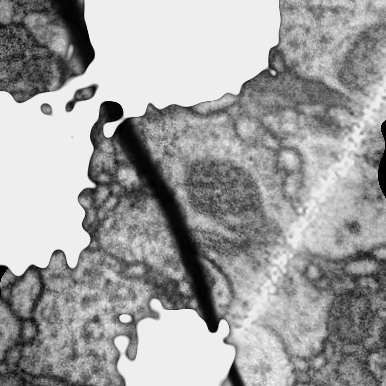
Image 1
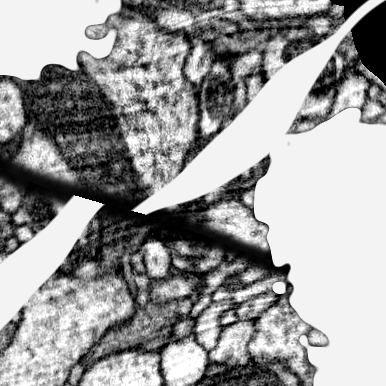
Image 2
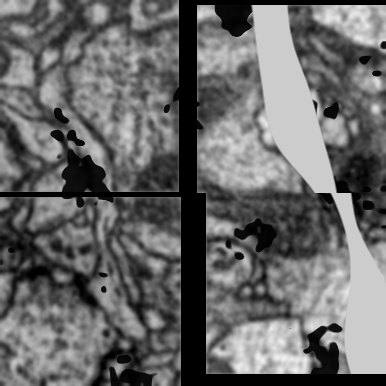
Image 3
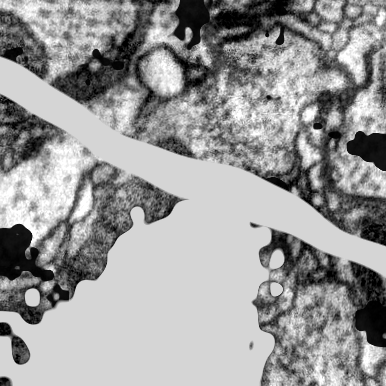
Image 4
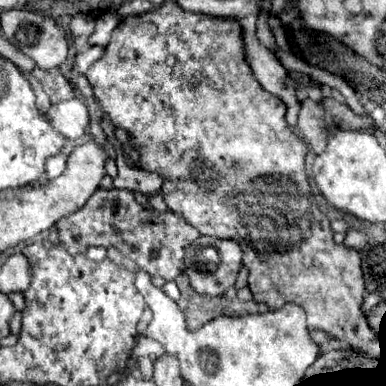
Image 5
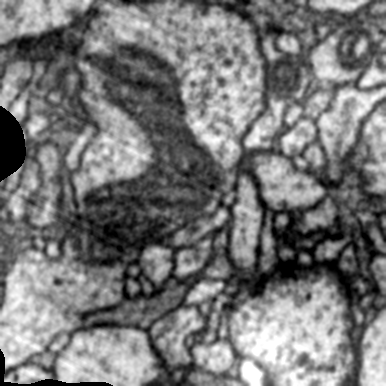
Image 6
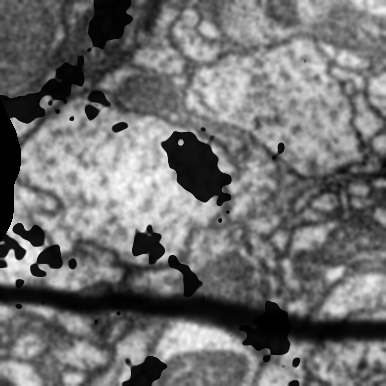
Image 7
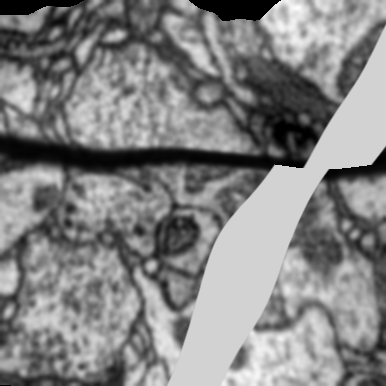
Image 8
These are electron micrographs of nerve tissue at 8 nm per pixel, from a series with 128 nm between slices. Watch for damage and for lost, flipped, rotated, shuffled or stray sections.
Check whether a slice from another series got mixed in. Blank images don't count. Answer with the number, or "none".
7

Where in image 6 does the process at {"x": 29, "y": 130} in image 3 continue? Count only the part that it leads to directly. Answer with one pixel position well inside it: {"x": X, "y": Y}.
{"x": 296, "y": 138}

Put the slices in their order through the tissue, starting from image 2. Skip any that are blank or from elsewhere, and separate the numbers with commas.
2, 6, 3, 5, 8, 1, 4

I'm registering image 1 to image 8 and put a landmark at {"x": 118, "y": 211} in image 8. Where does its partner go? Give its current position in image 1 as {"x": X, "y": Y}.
{"x": 158, "y": 233}

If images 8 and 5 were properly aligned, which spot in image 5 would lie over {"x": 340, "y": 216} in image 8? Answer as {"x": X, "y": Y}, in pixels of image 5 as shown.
{"x": 321, "y": 222}

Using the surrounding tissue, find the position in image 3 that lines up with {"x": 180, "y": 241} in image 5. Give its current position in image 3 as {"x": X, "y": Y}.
{"x": 143, "y": 272}

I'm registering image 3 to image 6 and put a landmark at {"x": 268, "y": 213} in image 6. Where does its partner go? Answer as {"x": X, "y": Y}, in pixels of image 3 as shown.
{"x": 85, "y": 224}

